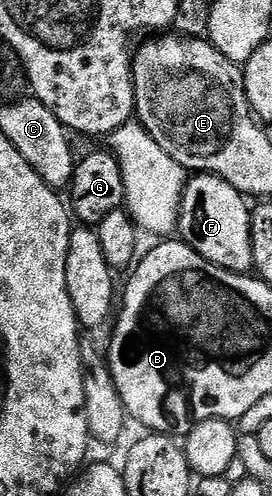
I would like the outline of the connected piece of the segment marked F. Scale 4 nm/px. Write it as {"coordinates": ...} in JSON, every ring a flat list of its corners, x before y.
{"coordinates":[[197,173,184,188,184,204,180,207,179,237,206,260,235,274,249,273,256,265,256,250,252,246,252,210,249,199,239,194,226,180,215,174]]}

